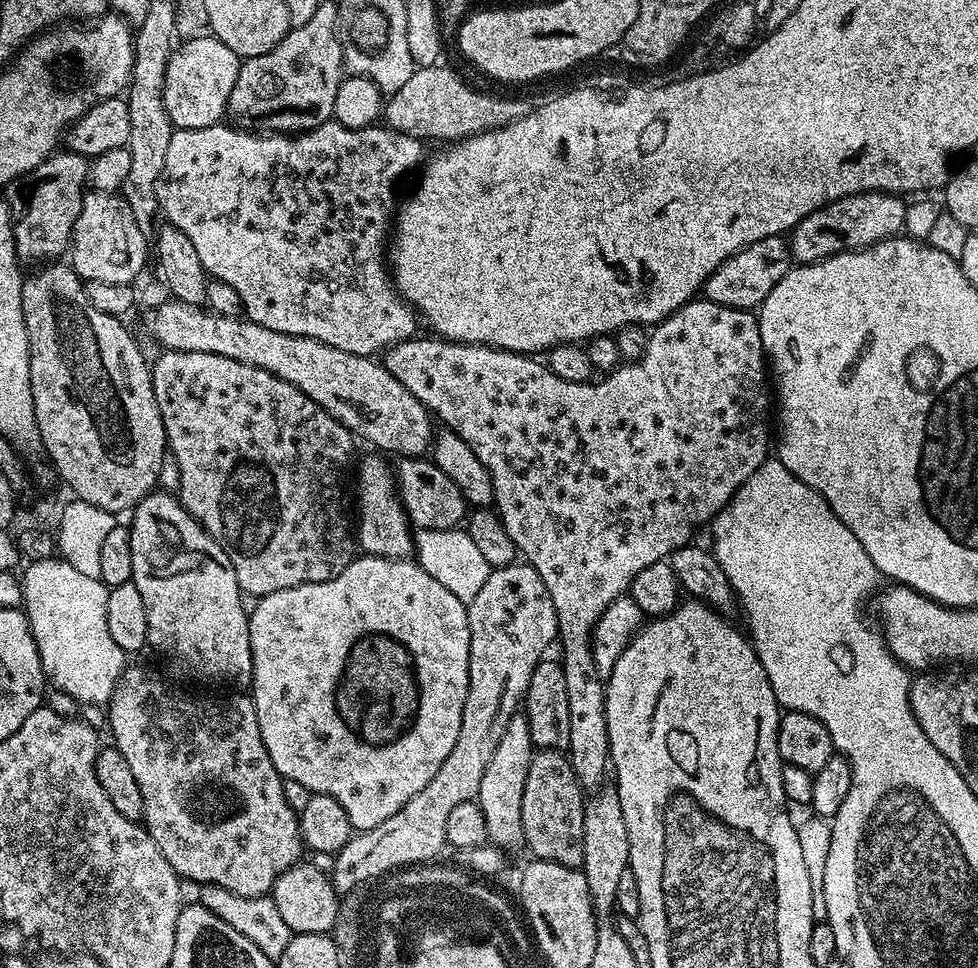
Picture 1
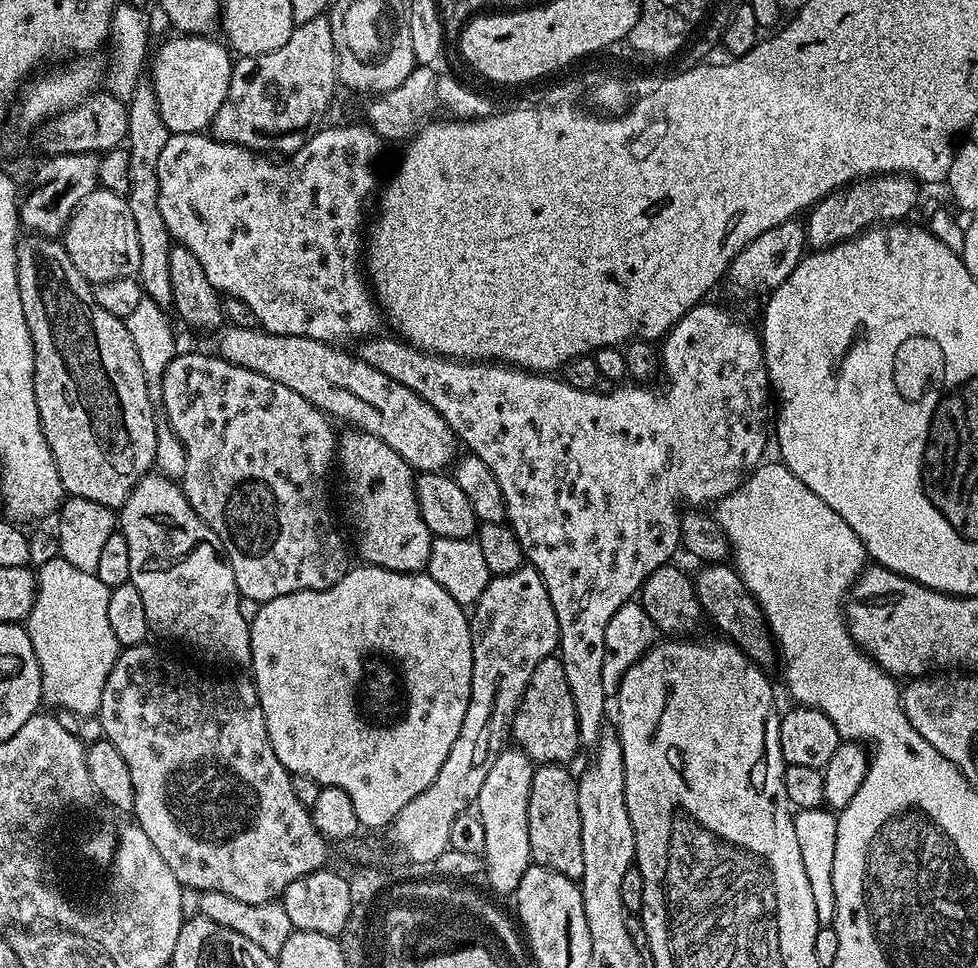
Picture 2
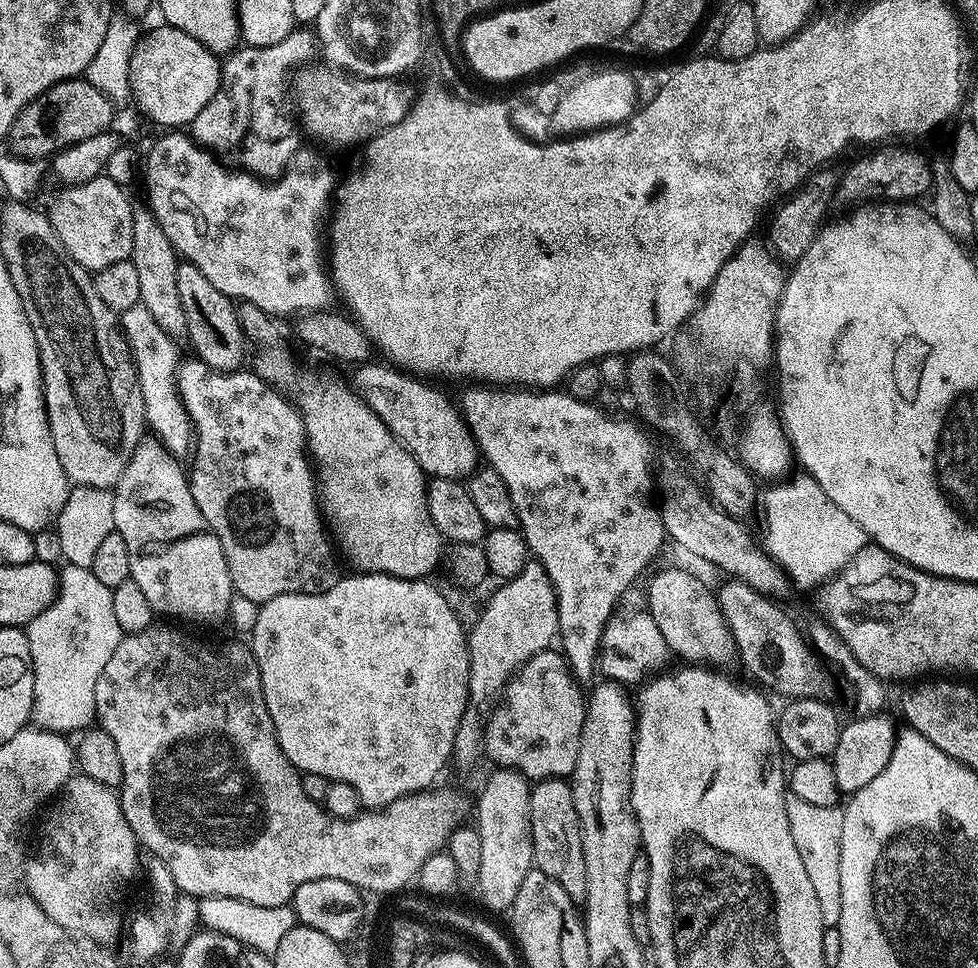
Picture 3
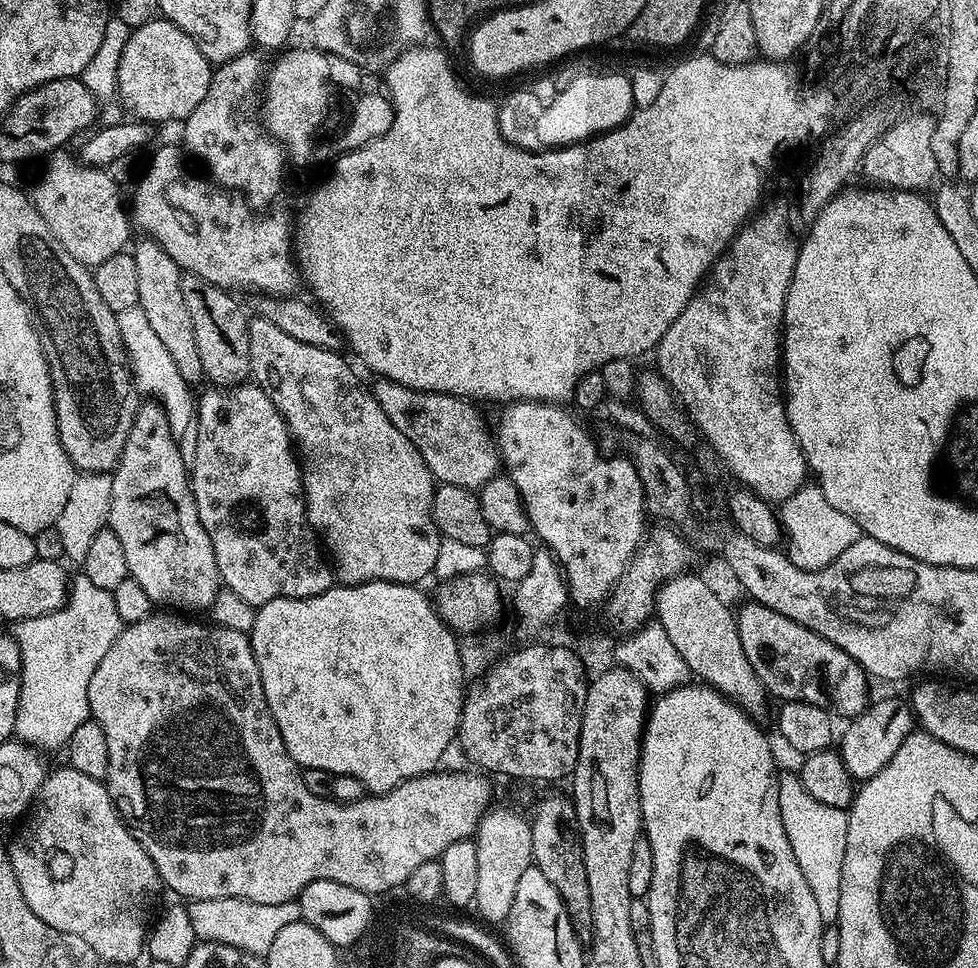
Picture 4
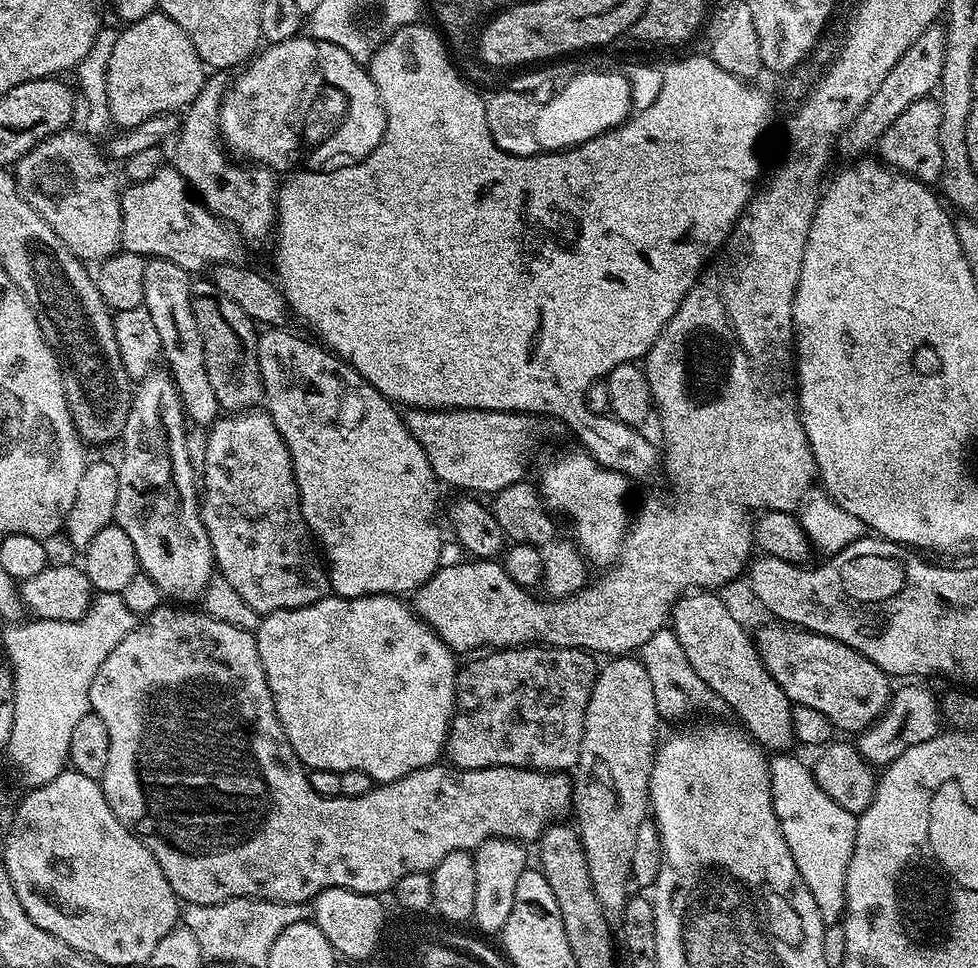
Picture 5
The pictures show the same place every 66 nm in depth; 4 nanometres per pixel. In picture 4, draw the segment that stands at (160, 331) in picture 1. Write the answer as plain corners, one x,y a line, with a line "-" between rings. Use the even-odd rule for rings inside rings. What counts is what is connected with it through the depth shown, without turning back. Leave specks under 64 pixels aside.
383,378
371,385
372,397
386,412
386,418
414,442
418,454
440,484
478,490
501,471
502,461
496,450
493,429
480,417
475,403
463,396
447,396
441,392
419,392

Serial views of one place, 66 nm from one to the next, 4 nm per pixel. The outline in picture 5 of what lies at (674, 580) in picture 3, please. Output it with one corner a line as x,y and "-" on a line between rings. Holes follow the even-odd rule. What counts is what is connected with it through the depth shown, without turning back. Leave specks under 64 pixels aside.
712,590
685,592
672,608
670,627
695,673
722,698
727,709
734,709
749,737
770,752
787,749
784,747
794,738
794,706
770,677
749,632
716,595

